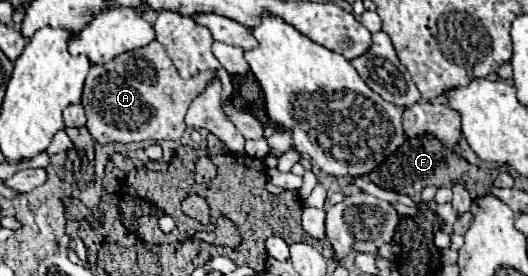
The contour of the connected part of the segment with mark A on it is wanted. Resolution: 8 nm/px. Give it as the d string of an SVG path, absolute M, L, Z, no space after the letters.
M153 41L149 47L129 51L109 63L91 67L81 101L87 115L87 129L99 145L125 145L143 139L181 139L185 131L183 117L191 101L203 93L213 79L217 79L217 71L201 71L191 79L183 79L161 43Z

